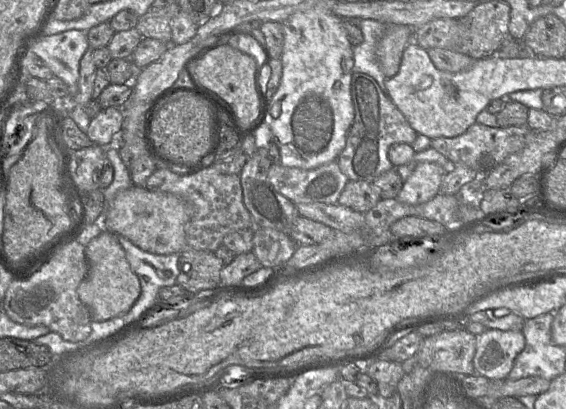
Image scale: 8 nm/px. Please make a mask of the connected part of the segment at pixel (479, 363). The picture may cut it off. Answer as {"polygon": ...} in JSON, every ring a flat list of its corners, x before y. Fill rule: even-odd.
{"polygon":[[487,329,476,335,475,373,491,381,506,379,525,343,522,331]]}

